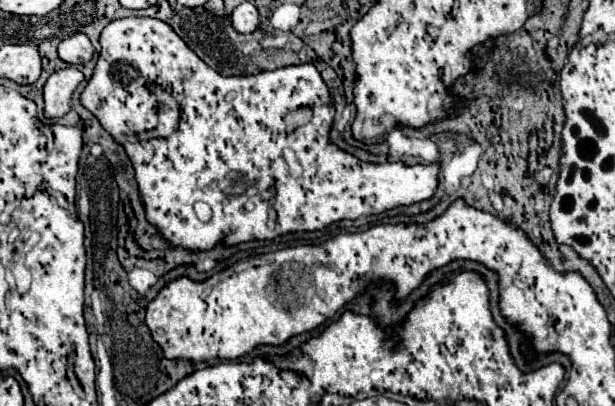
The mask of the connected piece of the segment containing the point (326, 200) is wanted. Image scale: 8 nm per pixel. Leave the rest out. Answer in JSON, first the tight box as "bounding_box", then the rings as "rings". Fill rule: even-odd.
{"bounding_box":[81,17,441,251],"rings":[[[127,17],[127,19],[115,19],[111,21],[103,31],[101,31],[101,55],[97,59],[97,65],[95,65],[95,71],[93,71],[93,77],[89,79],[87,87],[83,89],[81,93],[81,103],[83,107],[87,107],[97,119],[99,123],[103,125],[103,129],[115,139],[119,141],[131,163],[133,169],[135,169],[135,179],[137,179],[137,185],[139,185],[139,195],[143,199],[143,205],[145,205],[145,217],[147,221],[161,231],[161,237],[171,245],[171,247],[181,247],[181,249],[187,249],[187,251],[209,251],[217,245],[225,245],[225,247],[231,247],[231,245],[239,245],[239,243],[247,243],[247,241],[265,241],[265,239],[275,239],[279,235],[285,235],[285,233],[297,233],[297,231],[321,231],[325,229],[329,223],[337,223],[337,221],[343,221],[343,219],[359,219],[359,217],[367,217],[367,215],[381,215],[385,211],[391,211],[395,207],[409,207],[409,205],[415,205],[415,203],[421,203],[421,201],[427,201],[435,195],[437,191],[437,183],[439,183],[439,169],[441,165],[439,163],[429,163],[429,165],[405,165],[401,161],[395,161],[395,163],[369,163],[369,161],[361,161],[357,159],[355,155],[339,149],[337,145],[331,143],[329,139],[329,131],[331,131],[331,125],[333,125],[333,115],[335,115],[335,109],[333,105],[329,103],[329,87],[325,85],[325,81],[321,79],[321,73],[317,71],[315,65],[311,63],[303,63],[303,65],[289,65],[289,67],[281,67],[281,69],[275,69],[275,71],[261,71],[261,73],[255,73],[255,75],[239,75],[239,77],[223,77],[219,75],[217,71],[213,71],[207,63],[203,63],[185,43],[181,37],[177,37],[177,33],[165,23],[165,21],[159,21],[159,19],[151,19],[151,17]],[[149,83],[161,83],[163,87],[167,87],[169,91],[173,91],[173,95],[177,97],[179,105],[181,105],[181,123],[179,127],[175,129],[175,133],[167,139],[141,139],[139,135],[145,133],[145,131],[151,131],[155,129],[155,119],[159,117],[159,101],[157,97],[149,91]],[[297,107],[311,107],[313,113],[311,113],[311,119],[303,125],[297,125],[293,123],[293,127],[287,127],[287,119],[283,119],[289,111],[297,109]],[[285,149],[291,149],[297,157],[297,163],[301,165],[299,173],[291,173],[291,169],[287,167],[287,161],[283,159],[283,151]],[[195,201],[205,201],[211,211],[213,211],[213,219],[209,223],[201,223],[193,211],[193,203]]]}

